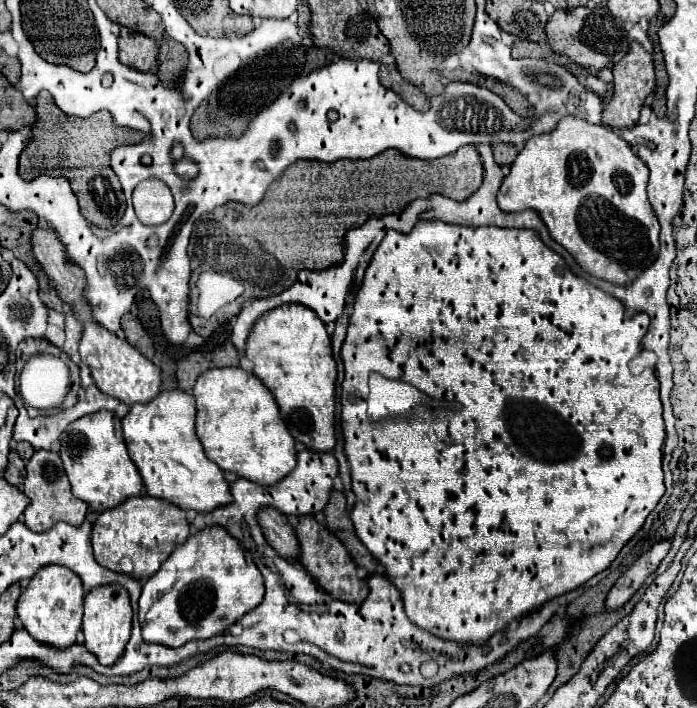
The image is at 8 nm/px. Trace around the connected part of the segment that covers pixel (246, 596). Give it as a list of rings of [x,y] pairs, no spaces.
[[[209,527],[207,531],[191,535],[187,543],[179,545],[167,557],[167,561],[161,565],[155,577],[145,581],[139,599],[139,623],[143,631],[143,641],[165,647],[183,647],[193,639],[209,639],[221,635],[245,613],[253,611],[263,601],[263,595],[265,595],[263,577],[255,563],[245,559],[245,551],[239,545],[239,541],[227,535],[227,531],[223,531],[221,527]]]

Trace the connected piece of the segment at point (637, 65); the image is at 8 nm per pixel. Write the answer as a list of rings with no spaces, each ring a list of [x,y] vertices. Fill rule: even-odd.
[[[633,43],[631,51],[613,67],[613,97],[603,111],[603,125],[615,129],[629,129],[637,123],[639,111],[645,105],[645,99],[655,91],[655,73],[653,73],[653,59],[651,55],[639,45]]]

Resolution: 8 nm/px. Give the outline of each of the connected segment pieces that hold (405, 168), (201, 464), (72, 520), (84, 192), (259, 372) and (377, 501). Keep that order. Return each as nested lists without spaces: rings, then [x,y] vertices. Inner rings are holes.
[[[465,145],[455,153],[421,161],[401,155],[395,149],[387,149],[367,161],[351,161],[339,159],[335,163],[321,161],[297,161],[289,169],[283,171],[279,179],[267,189],[263,201],[255,207],[243,207],[241,203],[227,203],[215,213],[207,215],[207,219],[199,219],[193,227],[189,257],[191,265],[199,271],[227,271],[235,279],[247,283],[249,291],[237,301],[239,305],[245,299],[263,299],[271,295],[279,295],[289,289],[297,281],[297,273],[301,269],[329,269],[333,265],[343,263],[345,249],[345,233],[353,227],[361,227],[371,217],[383,217],[389,213],[401,213],[411,201],[425,199],[435,193],[445,195],[453,201],[469,199],[483,183],[483,165],[475,145]]]
[[[181,389],[161,391],[151,403],[133,405],[123,419],[123,437],[151,497],[197,513],[207,513],[233,501],[223,471],[207,459],[195,435],[195,397],[191,393]]]
[[[35,451],[35,455],[27,463],[27,477],[25,477],[25,483],[23,483],[23,491],[31,501],[29,507],[23,513],[23,519],[25,519],[25,525],[35,533],[43,533],[43,531],[51,529],[59,521],[69,523],[73,527],[81,527],[81,523],[85,521],[87,503],[73,497],[69,479],[65,475],[61,457],[57,453]]]
[[[47,91],[37,95],[35,111],[37,123],[31,127],[33,139],[19,157],[19,167],[27,167],[27,171],[19,171],[19,177],[25,181],[39,175],[69,179],[83,217],[101,229],[113,229],[125,213],[125,195],[117,175],[109,167],[109,153],[119,145],[141,143],[145,133],[115,125],[109,111],[99,111],[87,119],[69,117],[53,103]]]
[[[287,305],[277,307],[275,311],[269,311],[255,323],[255,331],[251,331],[251,339],[247,339],[247,359],[255,363],[253,373],[267,385],[269,391],[273,391],[277,405],[281,409],[283,421],[287,423],[291,435],[307,445],[311,451],[327,451],[333,449],[337,443],[335,437],[335,381],[337,381],[337,363],[331,353],[331,341],[329,333],[323,323],[319,323],[319,317],[299,305]]]
[[[419,221],[413,227],[413,231],[407,235],[399,235],[397,231],[387,231],[385,239],[381,241],[381,245],[377,247],[377,251],[373,255],[373,261],[367,267],[363,285],[355,295],[353,309],[355,311],[351,315],[351,321],[349,321],[347,337],[345,337],[345,343],[341,347],[341,355],[345,361],[345,379],[341,383],[341,389],[343,389],[341,391],[341,427],[343,427],[343,437],[345,437],[345,455],[347,455],[349,465],[351,465],[353,493],[357,495],[357,505],[351,513],[351,521],[355,523],[355,531],[359,531],[359,539],[363,539],[363,543],[367,543],[367,549],[371,551],[371,555],[375,555],[375,559],[379,559],[379,563],[385,565],[389,579],[401,591],[407,617],[417,627],[421,627],[421,629],[425,629],[425,631],[429,631],[441,639],[453,639],[459,643],[485,643],[495,631],[505,629],[511,621],[517,621],[519,617],[539,609],[545,601],[559,597],[559,595],[583,585],[593,575],[607,569],[611,565],[611,561],[619,555],[623,545],[643,527],[647,515],[657,507],[659,499],[665,493],[663,471],[661,471],[661,455],[663,455],[661,447],[663,447],[663,439],[665,439],[665,427],[663,427],[663,417],[661,417],[663,405],[659,401],[659,381],[655,379],[653,369],[645,369],[641,375],[631,375],[631,371],[629,371],[629,361],[641,353],[641,339],[649,327],[647,315],[635,315],[635,319],[627,319],[623,315],[623,305],[617,299],[611,299],[607,293],[593,287],[585,279],[575,277],[567,269],[565,261],[555,251],[551,251],[549,247],[543,245],[543,241],[539,239],[539,235],[535,231],[507,231],[501,227],[451,227],[447,223],[437,223],[437,221],[431,221],[431,223]],[[369,373],[379,373],[383,377],[387,375],[389,379],[399,379],[399,381],[411,383],[421,393],[425,393],[429,399],[435,399],[439,403],[461,403],[463,407],[439,411],[435,417],[437,419],[435,423],[431,423],[431,407],[415,407],[415,411],[411,411],[411,415],[407,415],[407,417],[391,417],[391,419],[375,423],[367,417],[367,377],[369,377]]]

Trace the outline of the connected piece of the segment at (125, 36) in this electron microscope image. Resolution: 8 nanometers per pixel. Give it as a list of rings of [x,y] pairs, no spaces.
[[[121,27],[119,61],[127,67],[135,67],[141,73],[153,71],[157,65],[157,43],[127,27]]]

